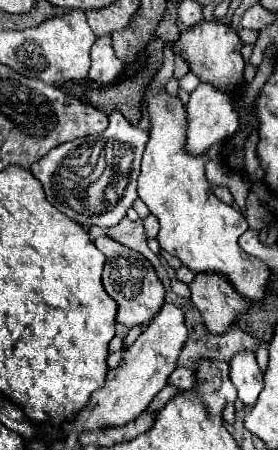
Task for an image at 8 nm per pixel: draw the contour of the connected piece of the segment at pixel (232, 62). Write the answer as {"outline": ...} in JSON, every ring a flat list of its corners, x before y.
{"outline":[[201,20,199,24,195,24,187,32,183,32,181,38,175,44,171,44,171,50,175,56,179,56,187,62,189,70,195,76,199,76,201,82,209,82,211,86,217,86,217,90,229,94,233,100,235,112,241,118,241,108,243,108,241,98,243,98,243,88,245,88,245,80,243,80,245,62,241,58,241,40,231,26]]}

